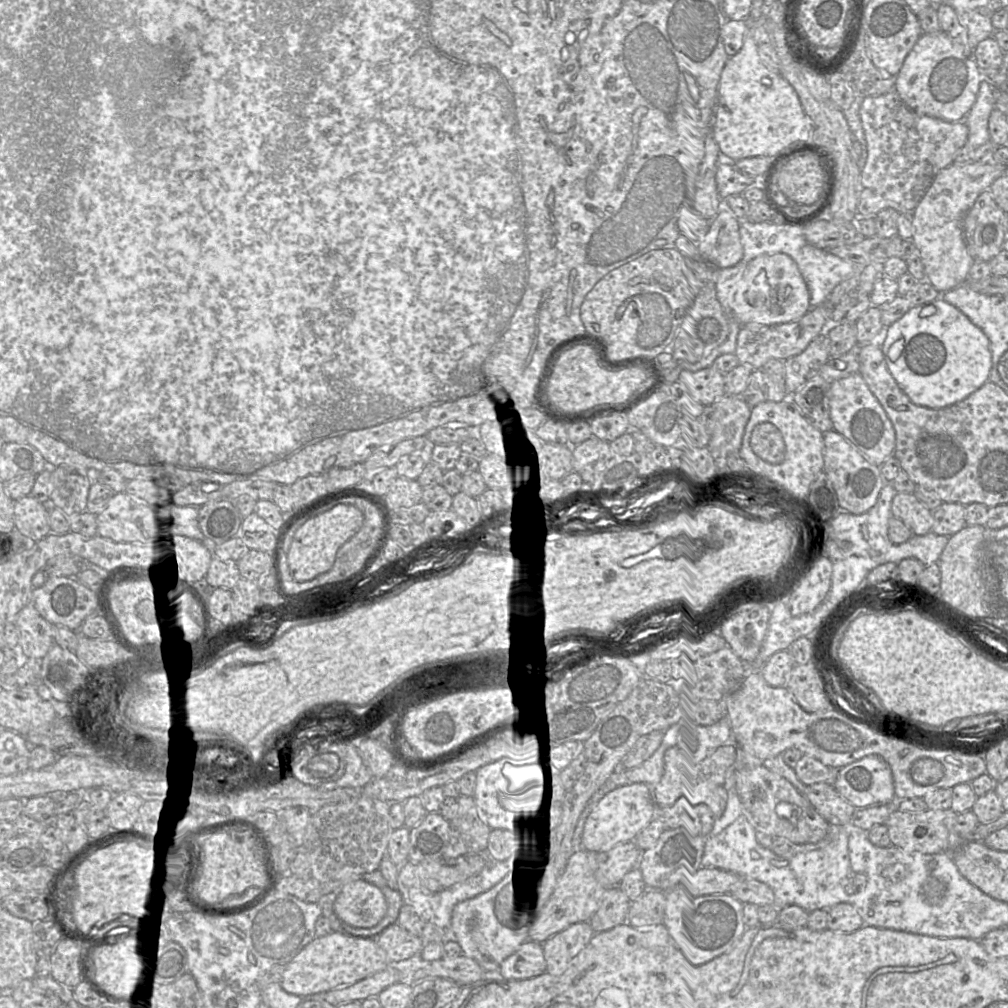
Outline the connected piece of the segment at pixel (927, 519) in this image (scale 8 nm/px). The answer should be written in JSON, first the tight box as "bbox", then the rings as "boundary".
{"bbox":[892,493,932,535],"boundary":[[[897,493],[892,500],[892,515],[900,519],[914,535],[925,535],[932,530],[932,511],[914,494]]]}

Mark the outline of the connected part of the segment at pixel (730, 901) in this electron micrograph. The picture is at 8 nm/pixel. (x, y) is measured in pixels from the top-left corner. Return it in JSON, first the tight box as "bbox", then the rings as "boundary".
{"bbox":[663,886,746,965],"boundary":[[[680,886],[665,892],[663,925],[673,942],[692,965],[702,965],[729,952],[741,939],[746,926],[743,904],[729,893],[693,896]]]}

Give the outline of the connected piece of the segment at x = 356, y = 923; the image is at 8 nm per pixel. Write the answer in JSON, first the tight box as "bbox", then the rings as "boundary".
{"bbox":[334,878,387,927],"boundary":[[[359,878],[341,887],[334,902],[334,913],[353,927],[373,927],[386,915],[387,900],[382,889]]]}

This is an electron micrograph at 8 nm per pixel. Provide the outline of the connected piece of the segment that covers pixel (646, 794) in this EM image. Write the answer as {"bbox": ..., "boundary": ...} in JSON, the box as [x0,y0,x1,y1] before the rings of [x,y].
{"bbox":[581,783,657,852],"boundary":[[[645,783],[619,786],[605,794],[587,816],[581,835],[581,847],[590,852],[605,852],[634,841],[636,835],[657,816],[657,805]]]}

